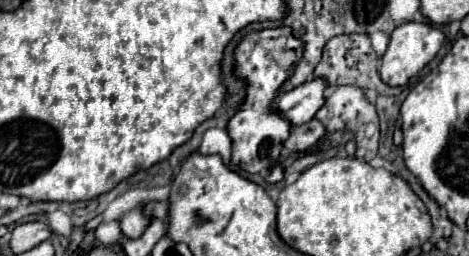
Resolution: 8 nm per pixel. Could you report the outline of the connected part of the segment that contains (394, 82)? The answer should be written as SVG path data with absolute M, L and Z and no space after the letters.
M404 22L390 34L388 50L382 56L380 76L390 86L404 86L412 76L416 76L440 50L444 42L444 32L426 22Z

